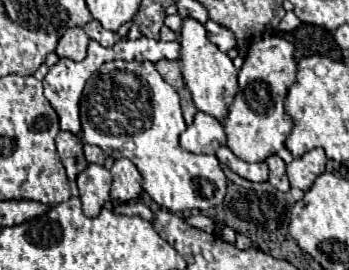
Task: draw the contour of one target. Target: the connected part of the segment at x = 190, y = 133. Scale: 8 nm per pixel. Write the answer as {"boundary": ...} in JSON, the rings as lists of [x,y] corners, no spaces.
{"boundary":[[[198,112],[194,122],[180,134],[180,146],[194,154],[216,154],[220,146],[226,144],[224,128],[212,116]]]}

